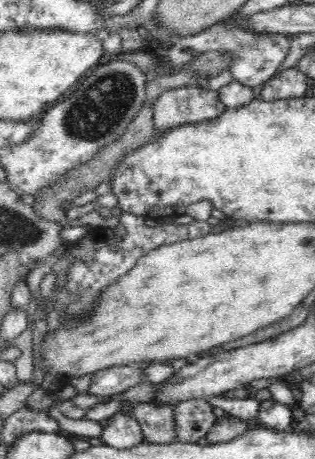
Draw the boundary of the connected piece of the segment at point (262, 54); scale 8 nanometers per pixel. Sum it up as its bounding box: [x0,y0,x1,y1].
[162,20,294,88]

